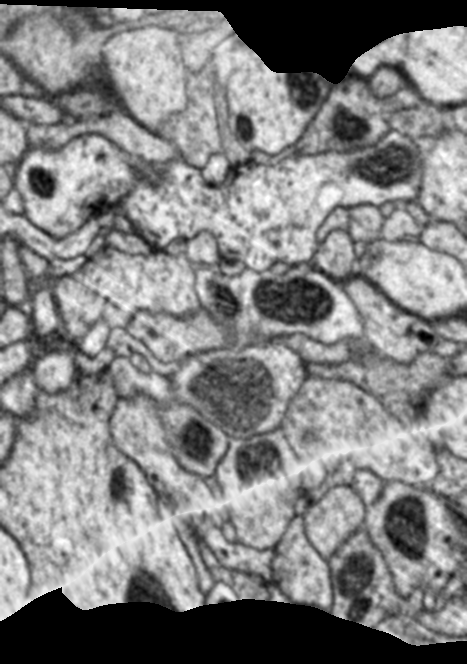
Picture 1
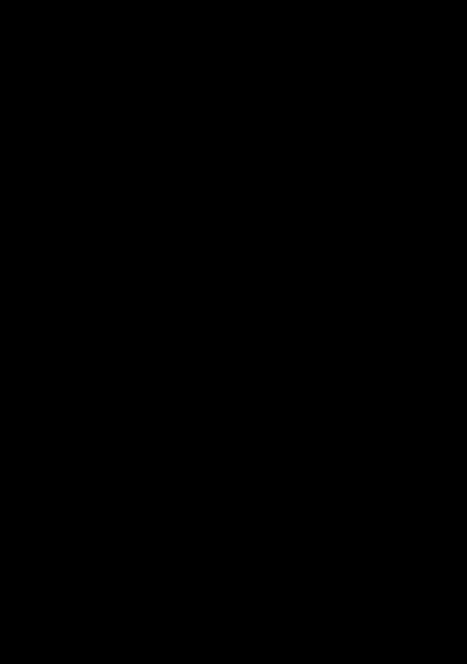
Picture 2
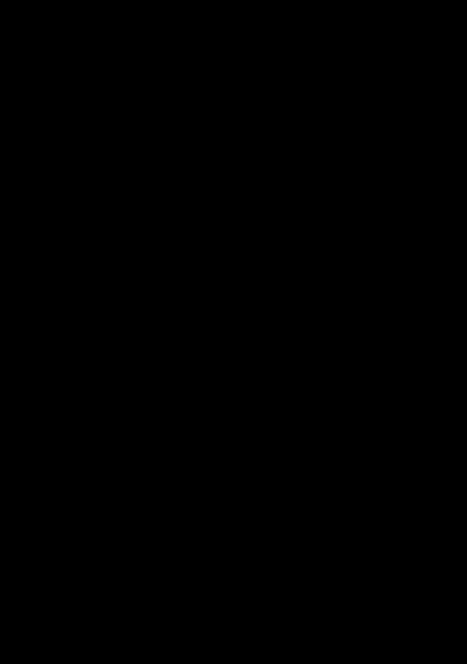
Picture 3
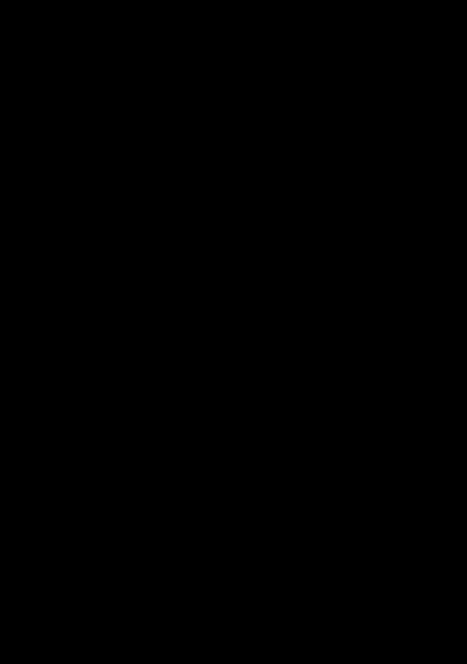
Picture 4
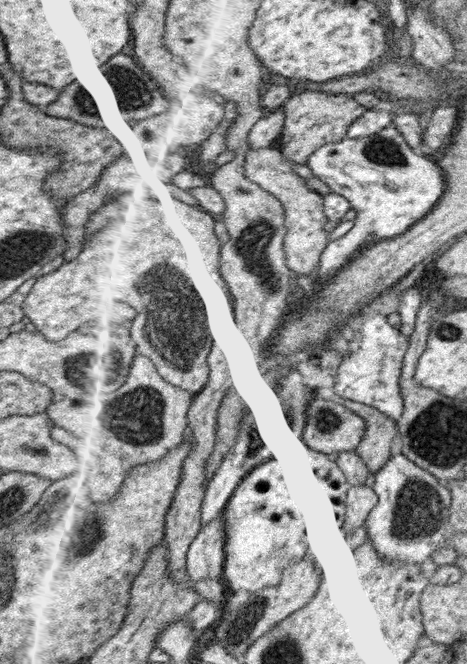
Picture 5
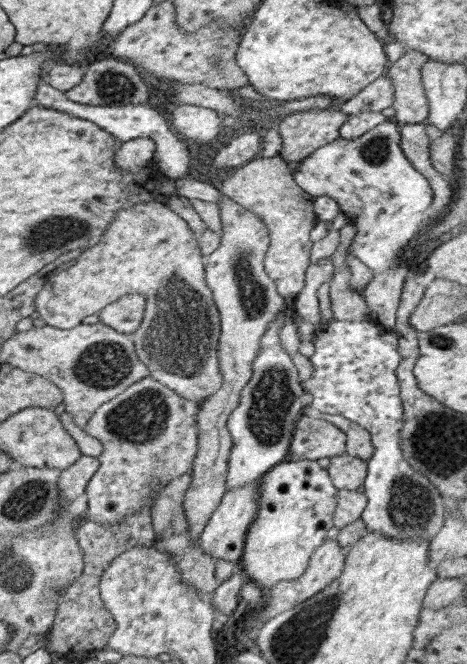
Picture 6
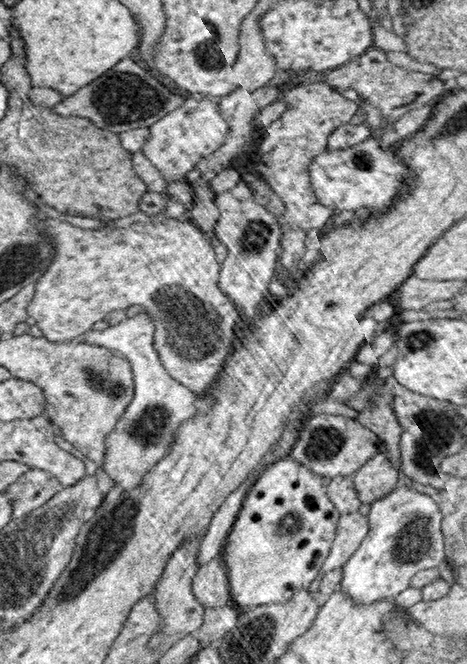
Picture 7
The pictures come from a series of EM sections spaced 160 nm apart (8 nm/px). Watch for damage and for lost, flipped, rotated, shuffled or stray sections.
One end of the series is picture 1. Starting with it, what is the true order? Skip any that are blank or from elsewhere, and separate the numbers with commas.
1, 6, 5, 7

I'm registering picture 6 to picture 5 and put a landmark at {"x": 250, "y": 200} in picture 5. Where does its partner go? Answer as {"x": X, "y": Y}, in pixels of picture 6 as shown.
{"x": 241, "y": 209}

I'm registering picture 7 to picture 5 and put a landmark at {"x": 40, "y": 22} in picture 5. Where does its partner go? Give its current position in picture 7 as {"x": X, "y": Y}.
{"x": 58, "y": 21}

